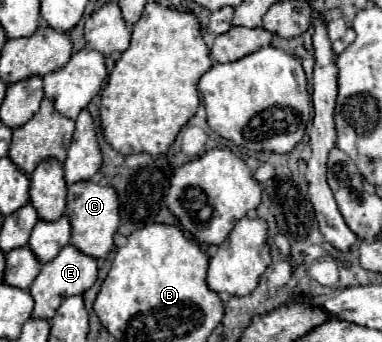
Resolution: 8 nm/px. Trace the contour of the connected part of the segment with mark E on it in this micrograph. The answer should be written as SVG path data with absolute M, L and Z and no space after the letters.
M72 244L64 246L64 248L60 250L60 254L58 254L54 260L50 260L50 262L46 262L46 264L42 266L40 274L36 276L36 280L34 280L32 286L30 286L30 294L32 294L34 302L36 302L32 316L34 316L34 318L46 318L46 320L50 320L50 318L56 314L60 302L62 302L66 296L84 294L84 292L96 282L96 278L98 278L98 264L96 264L96 260L94 260L92 256L82 254L82 252L80 252L78 248L74 248Z

